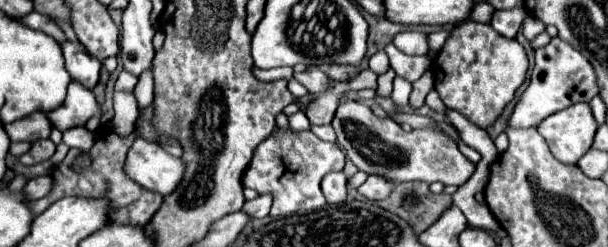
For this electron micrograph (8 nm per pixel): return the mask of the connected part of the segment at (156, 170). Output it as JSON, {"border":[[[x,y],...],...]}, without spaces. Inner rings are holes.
{"border":[[[139,138],[131,146],[125,164],[125,172],[131,180],[137,180],[137,184],[141,184],[143,188],[159,192],[163,196],[169,196],[181,184],[185,168],[187,164],[181,158],[171,156],[153,142],[141,142]],[[141,144],[145,146],[145,150],[135,148]]]}

